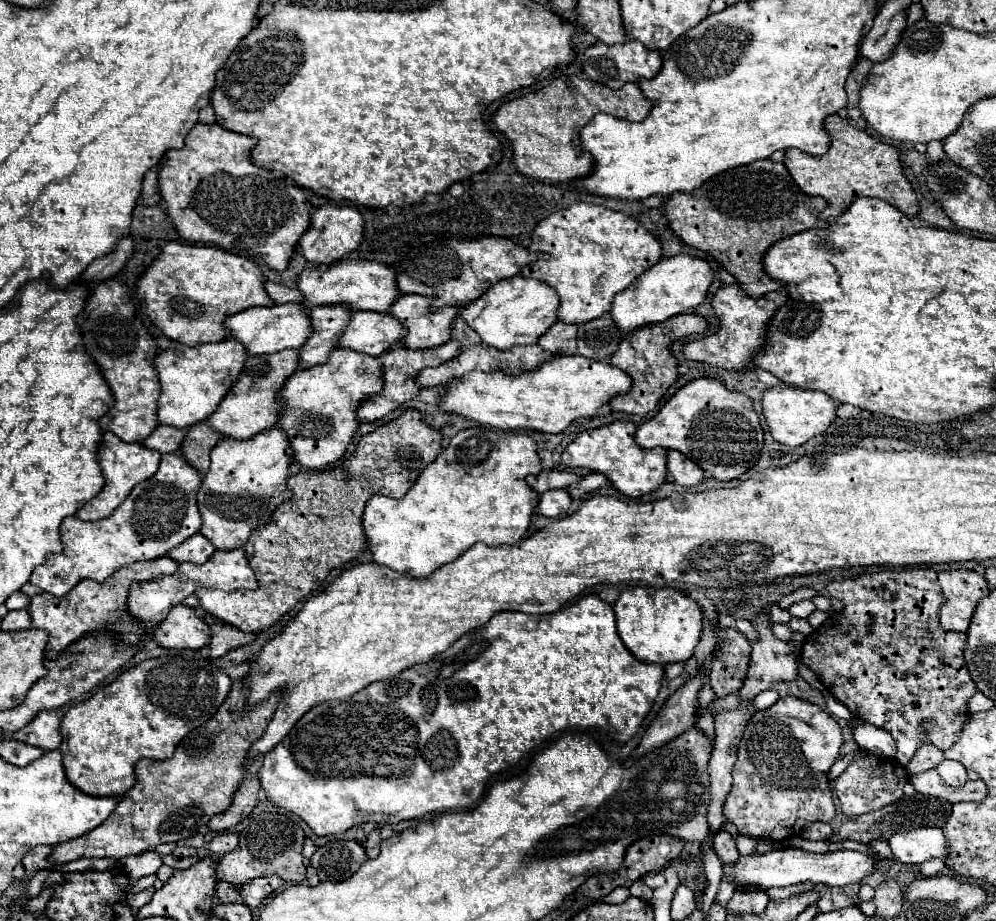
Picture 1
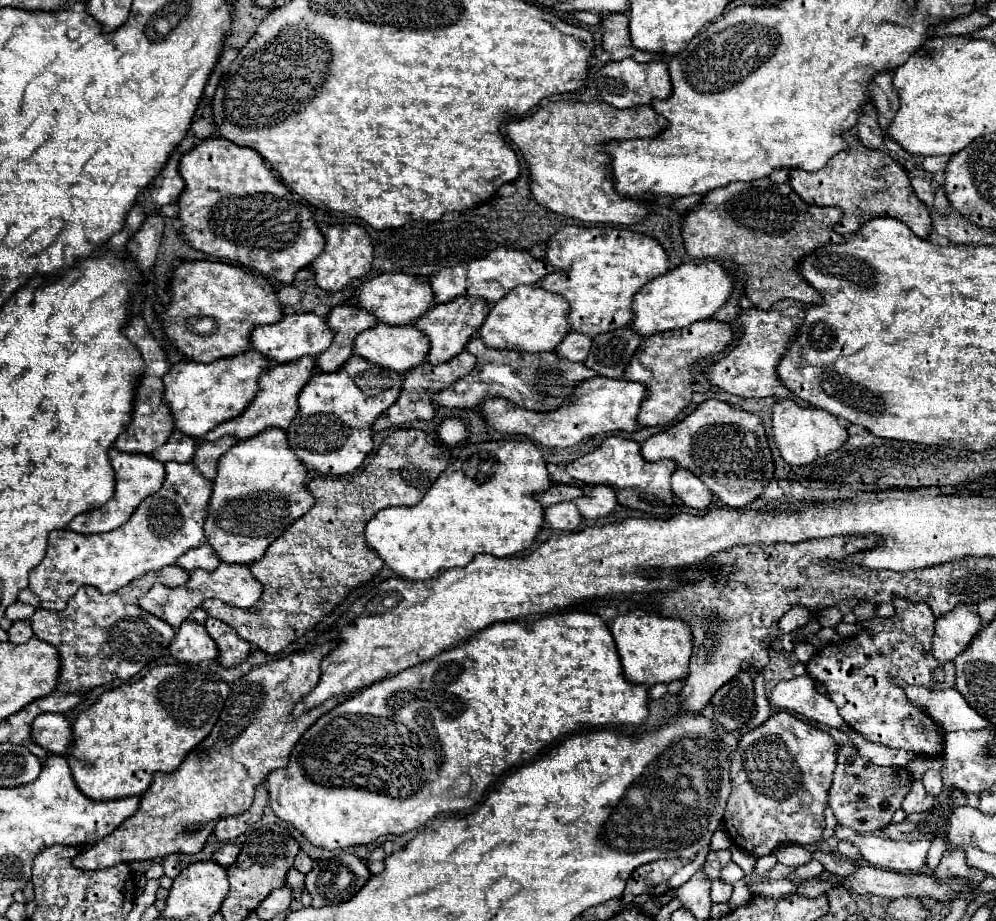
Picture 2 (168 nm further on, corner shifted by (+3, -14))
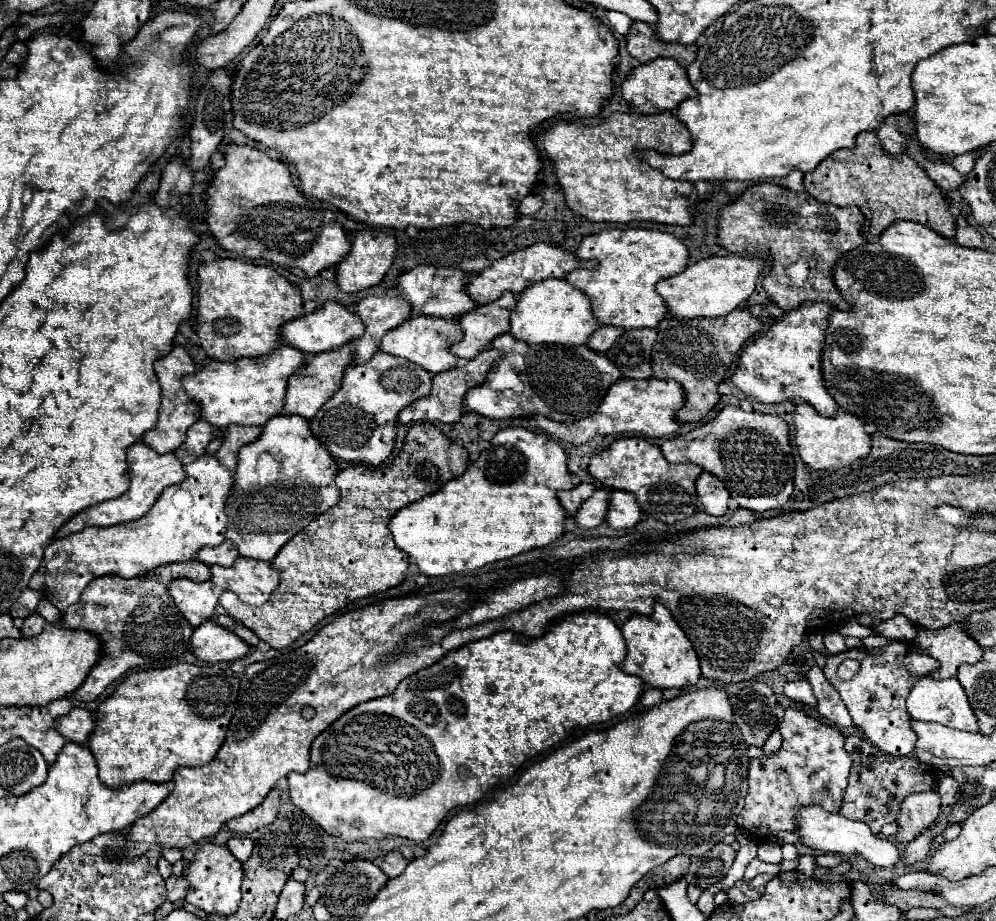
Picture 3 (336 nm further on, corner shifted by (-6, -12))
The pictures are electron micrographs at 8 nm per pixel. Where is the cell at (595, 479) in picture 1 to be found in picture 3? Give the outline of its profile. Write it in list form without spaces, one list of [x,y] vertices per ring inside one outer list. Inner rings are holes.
[[[610,490],[608,500],[608,514],[606,524],[614,530],[620,528],[632,528],[640,520],[640,506],[636,504],[636,498],[624,490]]]

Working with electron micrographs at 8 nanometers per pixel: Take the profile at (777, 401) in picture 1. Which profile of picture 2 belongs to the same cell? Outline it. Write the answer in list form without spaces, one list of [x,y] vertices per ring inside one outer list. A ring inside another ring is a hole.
[[[781,400],[773,406],[773,440],[783,456],[783,460],[791,466],[807,466],[829,452],[835,452],[849,438],[847,428],[837,420],[837,416],[817,410],[813,406],[803,408],[793,400]]]

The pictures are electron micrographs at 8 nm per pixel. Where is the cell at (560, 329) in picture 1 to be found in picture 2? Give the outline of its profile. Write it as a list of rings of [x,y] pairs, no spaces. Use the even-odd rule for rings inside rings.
[[[569,332],[567,338],[557,346],[559,356],[567,356],[567,360],[583,362],[591,350],[591,338],[581,332]]]

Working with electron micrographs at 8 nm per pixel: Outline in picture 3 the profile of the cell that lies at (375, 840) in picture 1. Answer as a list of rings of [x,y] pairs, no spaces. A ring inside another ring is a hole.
[[[398,850],[388,852],[388,854],[378,862],[378,866],[384,870],[384,874],[386,874],[388,878],[396,878],[396,876],[400,876],[400,874],[404,872],[406,864],[408,864],[408,860],[406,860]]]

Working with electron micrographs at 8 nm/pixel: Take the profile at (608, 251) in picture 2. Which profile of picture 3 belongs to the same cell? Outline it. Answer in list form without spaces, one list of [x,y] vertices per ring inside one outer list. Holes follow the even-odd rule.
[[[628,228],[628,230],[602,230],[598,234],[588,234],[582,238],[580,246],[574,252],[580,260],[598,260],[598,266],[592,270],[574,270],[566,274],[566,282],[574,288],[582,290],[592,304],[594,318],[600,326],[618,326],[618,328],[656,328],[660,320],[666,318],[666,304],[654,290],[660,278],[668,278],[680,274],[688,266],[688,248],[674,238],[672,234],[660,230],[644,230],[644,228]]]

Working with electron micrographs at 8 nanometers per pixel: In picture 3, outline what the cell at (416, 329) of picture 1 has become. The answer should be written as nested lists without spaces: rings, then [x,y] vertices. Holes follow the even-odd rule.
[[[502,294],[490,304],[476,306],[474,310],[458,316],[458,326],[462,330],[462,340],[450,346],[456,358],[470,360],[480,350],[484,350],[496,336],[510,330],[510,310],[514,308],[514,294]]]

